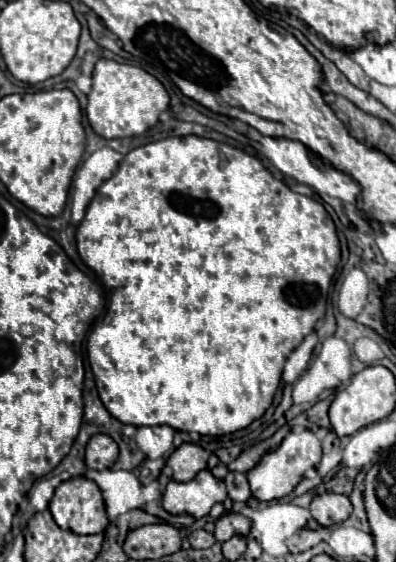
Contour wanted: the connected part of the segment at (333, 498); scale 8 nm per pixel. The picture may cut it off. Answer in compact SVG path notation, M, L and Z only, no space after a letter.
M326 491L326 493L320 493L314 497L314 501L310 505L310 513L320 525L330 527L330 525L342 523L350 517L352 503L346 495L336 495L336 493Z

